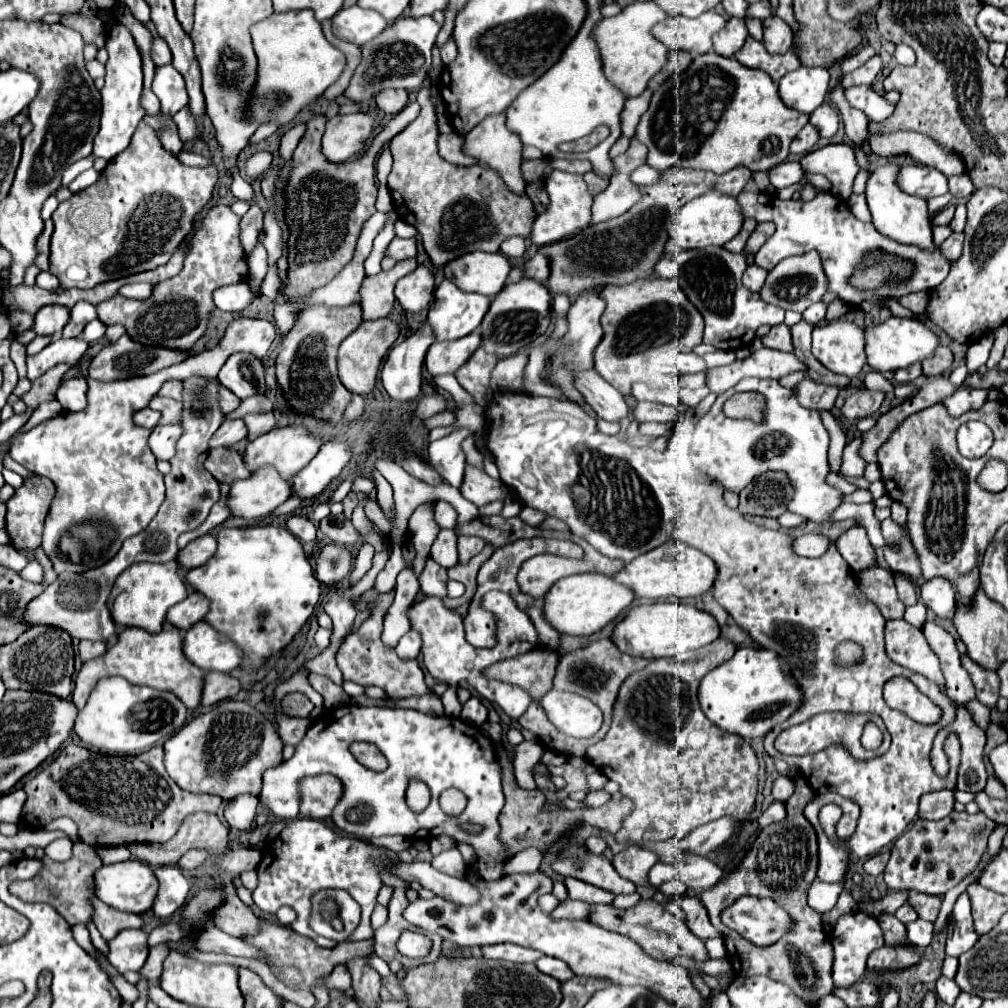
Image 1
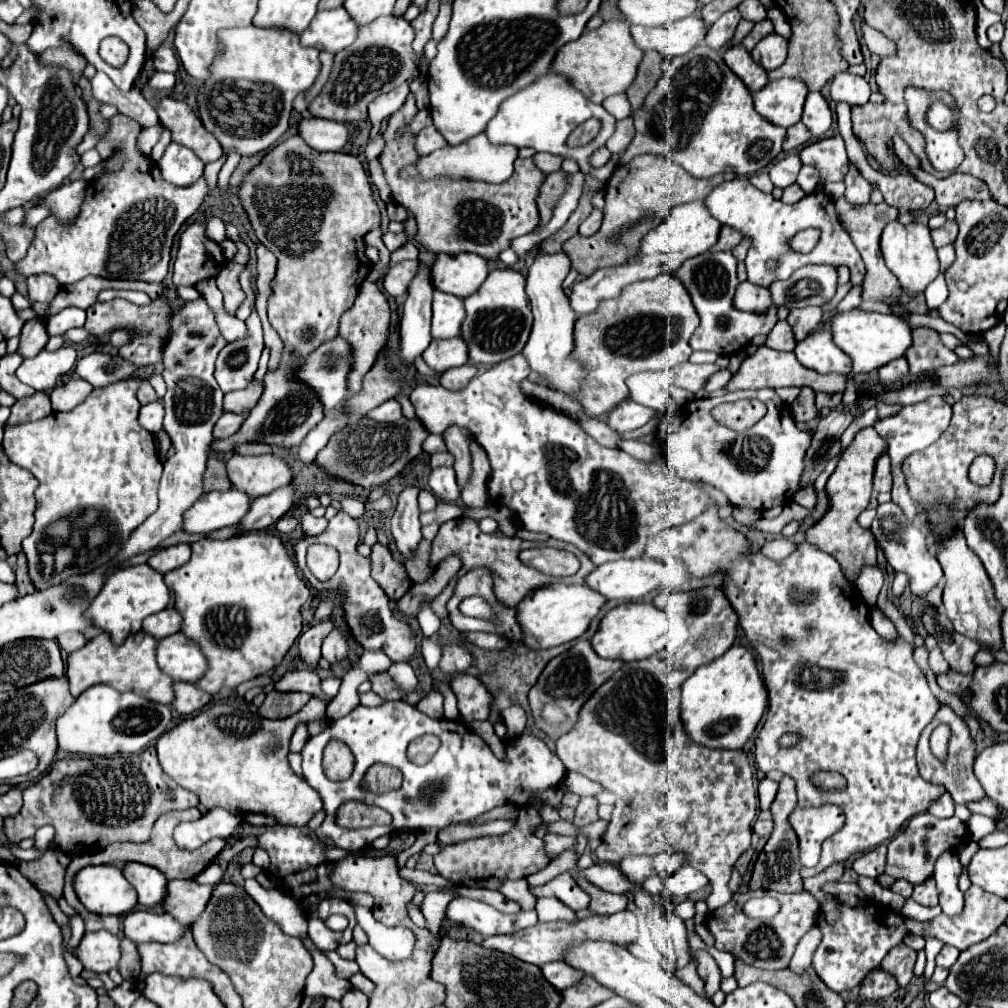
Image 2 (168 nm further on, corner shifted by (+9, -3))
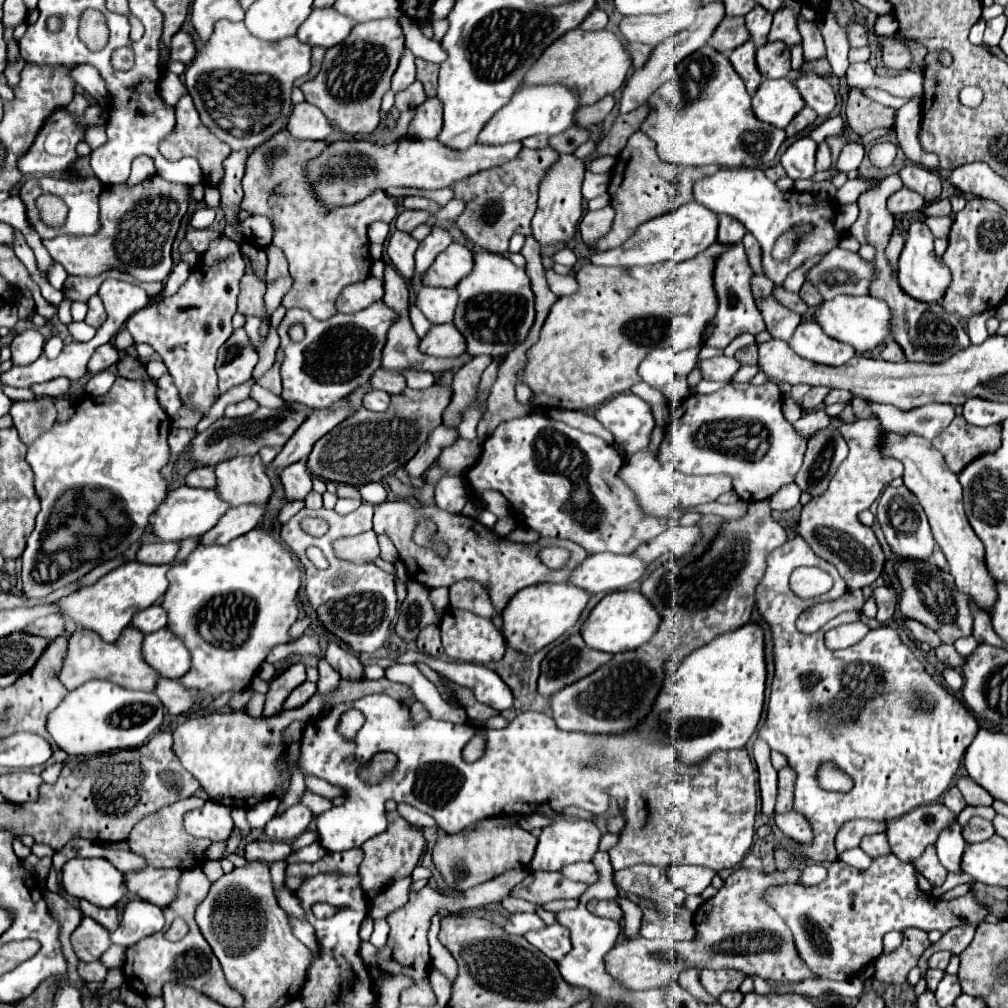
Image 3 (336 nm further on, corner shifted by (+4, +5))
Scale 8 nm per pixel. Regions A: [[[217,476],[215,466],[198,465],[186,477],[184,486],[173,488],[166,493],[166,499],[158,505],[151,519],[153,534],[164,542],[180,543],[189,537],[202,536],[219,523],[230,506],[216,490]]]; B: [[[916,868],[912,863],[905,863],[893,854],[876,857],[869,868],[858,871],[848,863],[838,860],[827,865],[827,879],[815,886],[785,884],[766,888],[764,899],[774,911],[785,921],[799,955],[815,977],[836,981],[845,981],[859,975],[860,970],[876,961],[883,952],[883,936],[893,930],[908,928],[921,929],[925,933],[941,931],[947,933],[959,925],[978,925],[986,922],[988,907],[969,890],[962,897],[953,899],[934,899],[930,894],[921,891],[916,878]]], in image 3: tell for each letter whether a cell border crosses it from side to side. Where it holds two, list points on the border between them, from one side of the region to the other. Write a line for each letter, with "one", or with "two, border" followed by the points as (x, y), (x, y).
A: two, border (185, 484), (200, 487), (215, 489)
B: one

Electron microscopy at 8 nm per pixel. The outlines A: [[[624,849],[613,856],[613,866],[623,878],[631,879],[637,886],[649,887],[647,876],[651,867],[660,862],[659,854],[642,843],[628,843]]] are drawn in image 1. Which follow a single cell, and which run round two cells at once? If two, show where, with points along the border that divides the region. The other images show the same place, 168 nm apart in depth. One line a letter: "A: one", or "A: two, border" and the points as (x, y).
A: one

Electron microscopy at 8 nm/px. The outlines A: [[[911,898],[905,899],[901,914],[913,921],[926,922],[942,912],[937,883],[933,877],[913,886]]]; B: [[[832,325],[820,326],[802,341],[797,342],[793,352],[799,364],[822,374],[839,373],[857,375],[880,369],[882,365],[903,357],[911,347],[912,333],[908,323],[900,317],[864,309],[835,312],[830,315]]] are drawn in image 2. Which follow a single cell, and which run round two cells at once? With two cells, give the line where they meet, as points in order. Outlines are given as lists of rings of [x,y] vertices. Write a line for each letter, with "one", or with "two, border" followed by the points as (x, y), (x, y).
A: two, border (911, 898), (925, 905), (939, 904)
B: two, border (829, 326), (831, 340), (850, 359), (852, 365), (850, 372)

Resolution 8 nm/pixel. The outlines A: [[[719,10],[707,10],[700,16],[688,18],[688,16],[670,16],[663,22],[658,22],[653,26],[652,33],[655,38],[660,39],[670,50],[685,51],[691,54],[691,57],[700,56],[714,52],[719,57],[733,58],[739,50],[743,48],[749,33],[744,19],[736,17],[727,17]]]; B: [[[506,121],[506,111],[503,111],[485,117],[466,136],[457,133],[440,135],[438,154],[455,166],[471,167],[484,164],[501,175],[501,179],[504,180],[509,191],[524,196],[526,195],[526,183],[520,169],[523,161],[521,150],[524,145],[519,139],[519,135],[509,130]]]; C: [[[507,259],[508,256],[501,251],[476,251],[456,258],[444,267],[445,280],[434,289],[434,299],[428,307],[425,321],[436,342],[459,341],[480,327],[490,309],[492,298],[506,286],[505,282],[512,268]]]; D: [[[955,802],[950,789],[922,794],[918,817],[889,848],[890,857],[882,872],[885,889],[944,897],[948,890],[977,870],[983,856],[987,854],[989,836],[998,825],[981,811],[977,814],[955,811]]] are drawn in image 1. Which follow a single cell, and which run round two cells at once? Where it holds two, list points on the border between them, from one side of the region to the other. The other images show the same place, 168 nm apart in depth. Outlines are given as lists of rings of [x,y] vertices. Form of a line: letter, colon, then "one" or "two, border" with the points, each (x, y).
A: two, border (727, 17), (725, 25), (711, 38), (712, 51)
B: two, border (464, 136), (463, 149), (482, 163)
C: two, border (445, 279), (450, 279), (461, 289), (482, 293), (491, 299)
D: two, border (953, 808), (945, 817), (940, 819), (917, 818)

